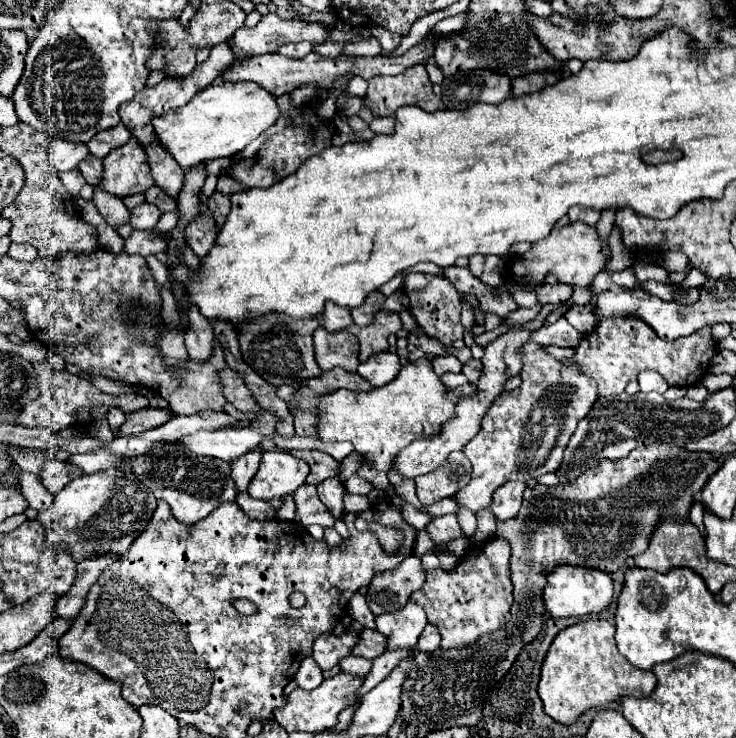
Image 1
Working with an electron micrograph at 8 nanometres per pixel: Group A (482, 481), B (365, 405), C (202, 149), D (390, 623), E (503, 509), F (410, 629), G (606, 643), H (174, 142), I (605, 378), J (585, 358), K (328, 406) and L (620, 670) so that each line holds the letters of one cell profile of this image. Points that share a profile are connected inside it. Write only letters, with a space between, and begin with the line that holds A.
A
B K
C H
D F
E
G L
I J

